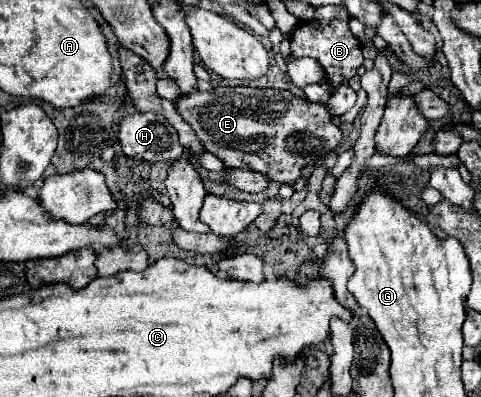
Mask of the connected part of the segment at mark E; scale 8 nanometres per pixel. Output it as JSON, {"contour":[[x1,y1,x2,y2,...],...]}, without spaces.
{"contour":[[214,88,210,92,192,92,176,100,178,114,192,126,206,152,218,156,228,168,250,168,266,174,274,182,294,182,306,164,318,164,342,138,342,130,332,124,332,114,324,104,296,98,290,90,272,88]]}

